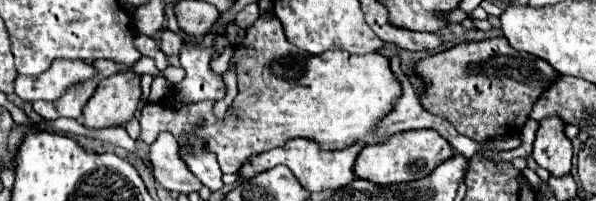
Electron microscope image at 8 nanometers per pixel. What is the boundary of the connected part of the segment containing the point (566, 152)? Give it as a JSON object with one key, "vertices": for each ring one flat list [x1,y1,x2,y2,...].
{"vertices":[[544,118,536,132,532,156,550,176,566,176,572,168,572,144,564,134,560,118]]}

